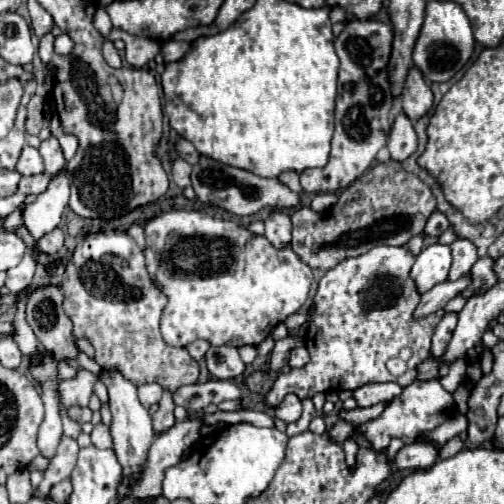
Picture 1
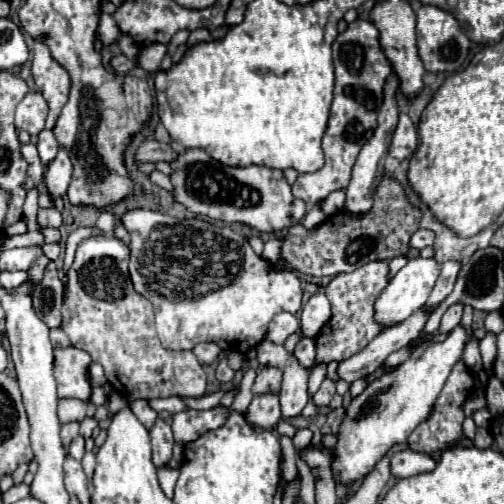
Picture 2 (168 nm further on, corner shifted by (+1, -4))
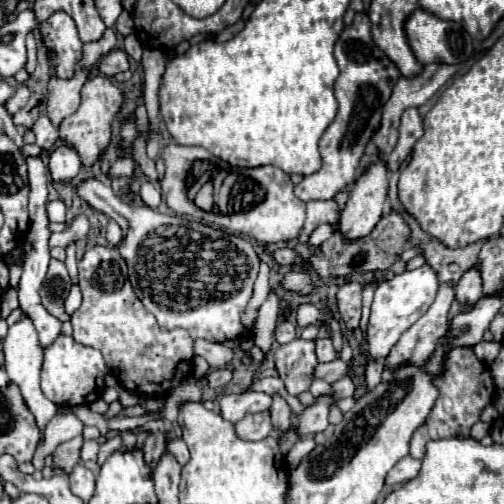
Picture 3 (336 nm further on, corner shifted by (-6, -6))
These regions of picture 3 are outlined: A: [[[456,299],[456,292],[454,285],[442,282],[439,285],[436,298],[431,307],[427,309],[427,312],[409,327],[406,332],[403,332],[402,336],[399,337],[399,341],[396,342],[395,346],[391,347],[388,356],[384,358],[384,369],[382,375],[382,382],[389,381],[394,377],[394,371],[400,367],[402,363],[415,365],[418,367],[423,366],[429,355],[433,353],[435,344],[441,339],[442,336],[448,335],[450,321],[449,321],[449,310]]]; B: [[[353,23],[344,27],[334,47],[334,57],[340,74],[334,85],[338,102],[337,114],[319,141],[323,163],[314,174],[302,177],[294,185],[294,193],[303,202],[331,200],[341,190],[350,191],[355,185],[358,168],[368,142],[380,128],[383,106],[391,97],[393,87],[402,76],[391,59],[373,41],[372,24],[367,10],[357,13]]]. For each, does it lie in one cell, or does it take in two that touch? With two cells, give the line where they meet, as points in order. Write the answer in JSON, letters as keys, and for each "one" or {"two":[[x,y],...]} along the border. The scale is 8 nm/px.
{"A":"one","B":"one"}

